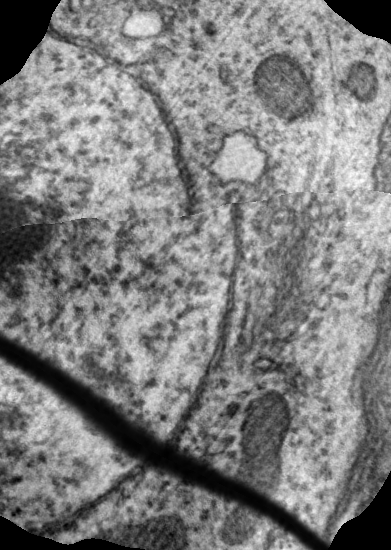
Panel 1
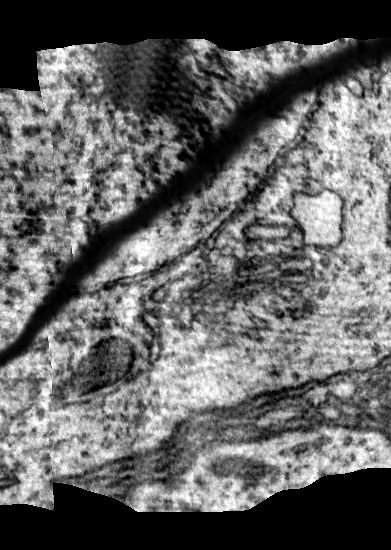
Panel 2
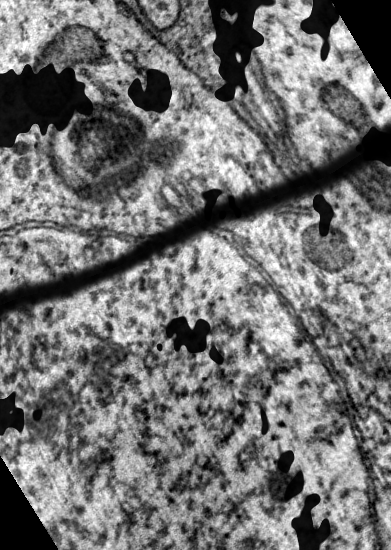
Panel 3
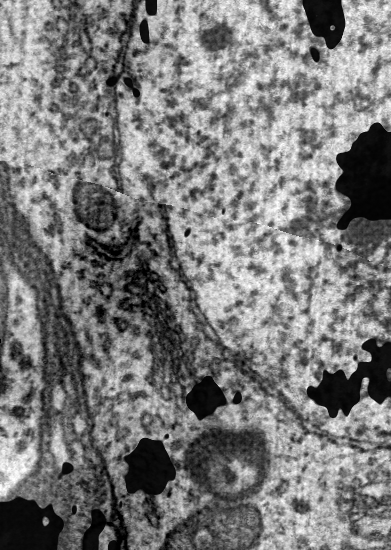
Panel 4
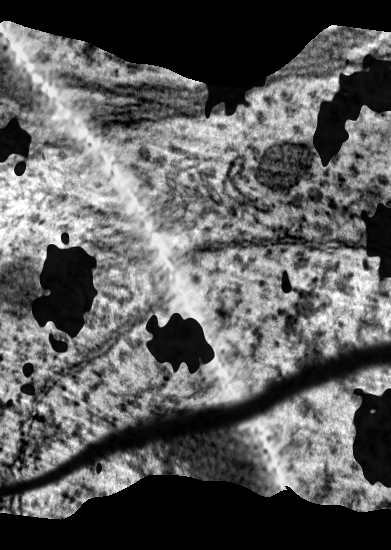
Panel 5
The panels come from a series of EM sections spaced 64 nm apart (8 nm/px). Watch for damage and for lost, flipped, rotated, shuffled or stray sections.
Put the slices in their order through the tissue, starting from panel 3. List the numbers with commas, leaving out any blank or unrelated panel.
3, 4, 5, 2, 1

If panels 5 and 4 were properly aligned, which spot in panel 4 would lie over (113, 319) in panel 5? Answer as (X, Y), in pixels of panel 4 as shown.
(234, 375)

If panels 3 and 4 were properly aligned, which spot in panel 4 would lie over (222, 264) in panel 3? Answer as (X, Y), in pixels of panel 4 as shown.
(193, 245)

